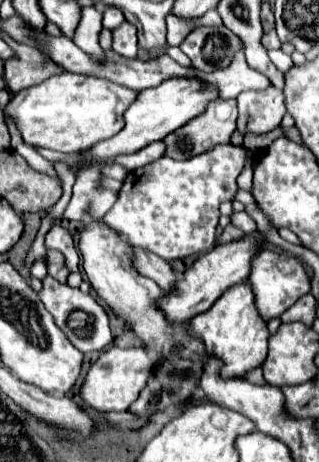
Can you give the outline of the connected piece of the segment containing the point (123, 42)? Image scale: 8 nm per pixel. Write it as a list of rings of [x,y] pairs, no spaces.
[[[123,22],[119,28],[113,30],[113,44],[111,48],[125,58],[137,56],[137,30],[129,22]]]

